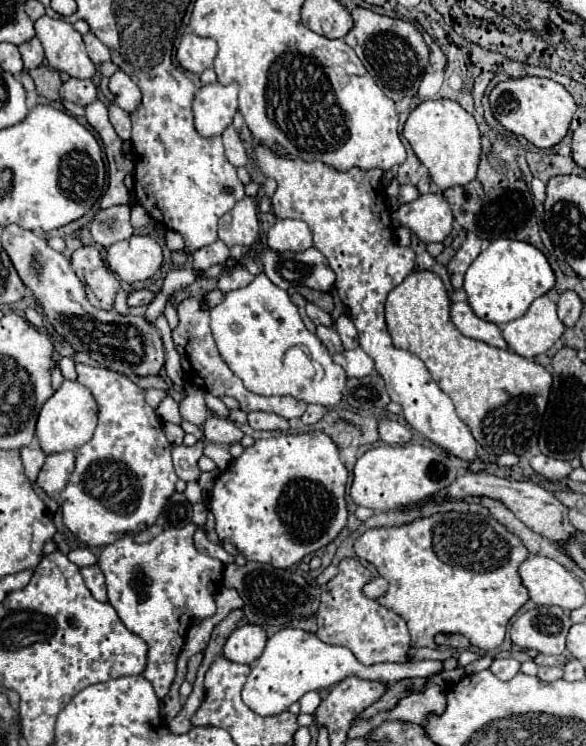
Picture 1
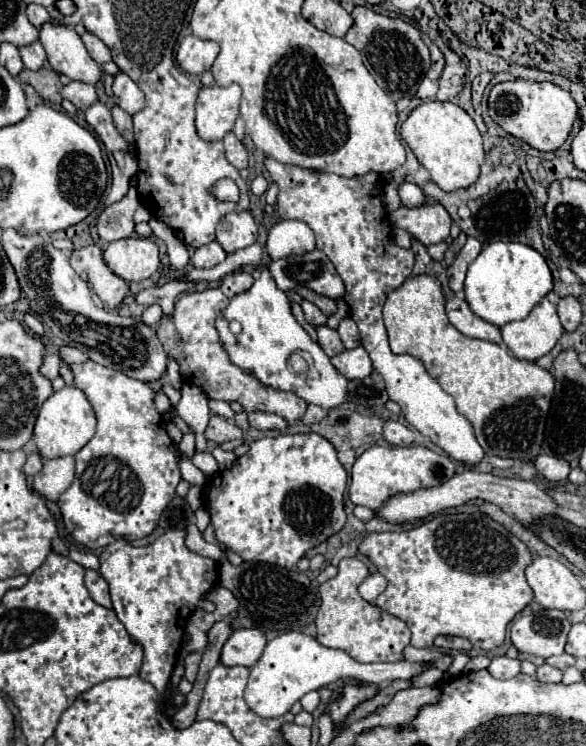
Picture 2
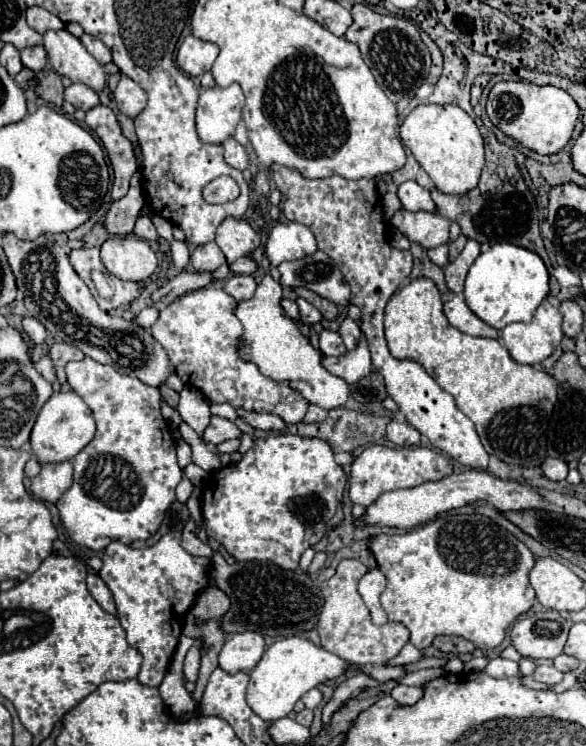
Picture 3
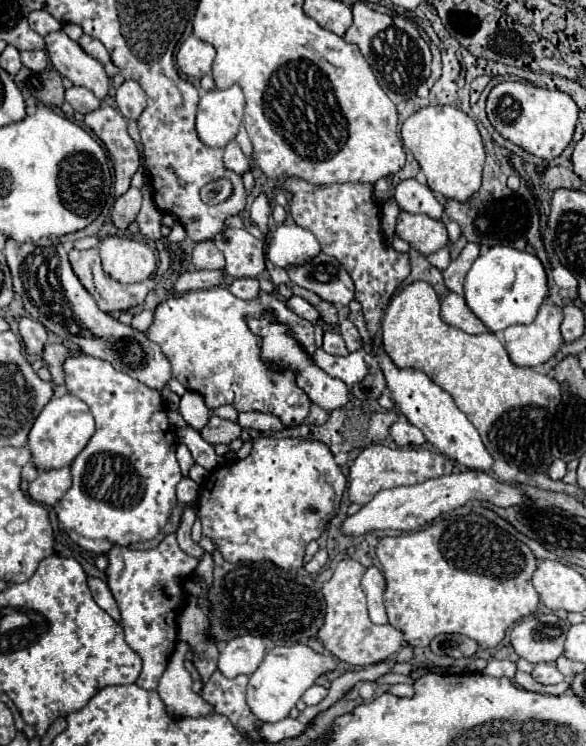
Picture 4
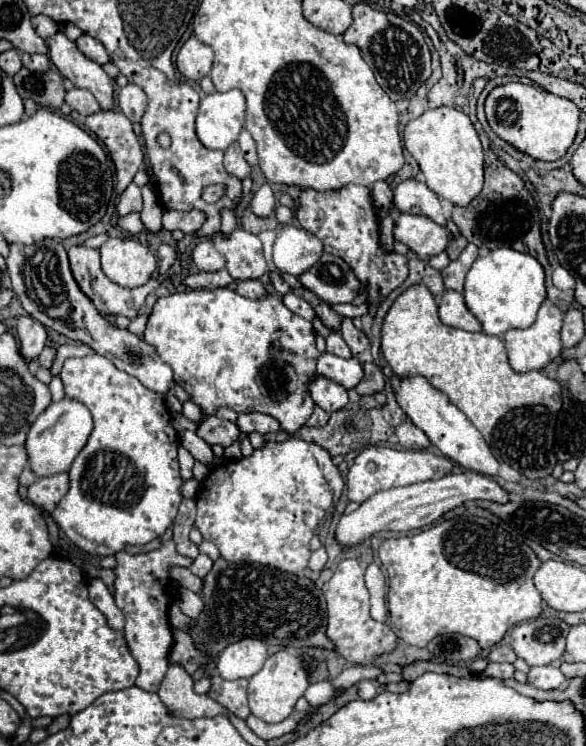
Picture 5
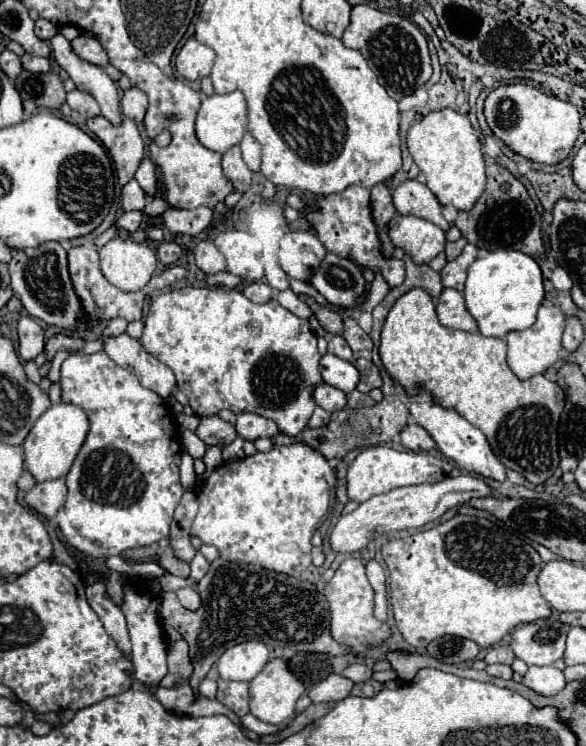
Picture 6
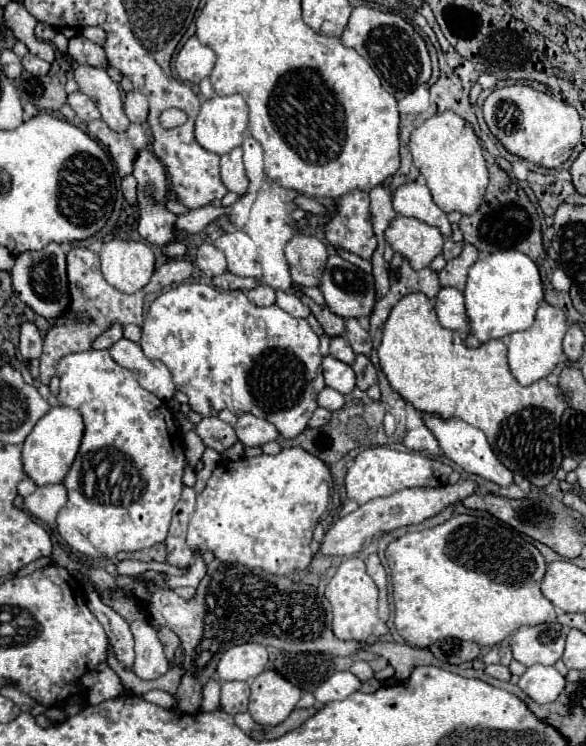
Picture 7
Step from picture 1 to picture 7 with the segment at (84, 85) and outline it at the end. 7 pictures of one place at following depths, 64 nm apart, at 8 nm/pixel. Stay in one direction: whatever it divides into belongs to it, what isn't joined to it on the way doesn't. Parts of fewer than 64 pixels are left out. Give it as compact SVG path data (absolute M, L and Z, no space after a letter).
M74 92L74 94L68 94L68 104L72 106L72 110L84 120L84 122L90 122L90 120L96 120L100 118L100 110L98 106L82 92Z

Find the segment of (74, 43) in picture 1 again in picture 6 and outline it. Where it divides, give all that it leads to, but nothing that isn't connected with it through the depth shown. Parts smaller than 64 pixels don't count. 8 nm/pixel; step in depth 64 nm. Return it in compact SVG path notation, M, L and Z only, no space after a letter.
M56 34L50 40L50 46L52 46L54 60L74 80L76 88L92 94L102 108L102 116L112 120L112 124L120 124L122 116L120 116L118 90L116 90L116 84L110 80L110 76L104 72L104 68L84 62L72 50L70 42L62 34Z

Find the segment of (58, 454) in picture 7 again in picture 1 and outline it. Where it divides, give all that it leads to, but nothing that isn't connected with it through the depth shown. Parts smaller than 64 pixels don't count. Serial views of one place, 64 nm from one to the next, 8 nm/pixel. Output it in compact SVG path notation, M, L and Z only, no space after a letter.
M64 380L62 386L54 392L54 396L48 398L46 404L42 406L36 424L36 436L46 454L76 450L80 448L80 444L86 444L92 438L96 422L98 422L98 404L92 392L80 382Z

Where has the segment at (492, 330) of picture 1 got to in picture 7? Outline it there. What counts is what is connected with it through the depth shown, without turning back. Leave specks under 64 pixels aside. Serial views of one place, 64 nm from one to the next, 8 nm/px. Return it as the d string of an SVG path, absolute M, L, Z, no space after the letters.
M440 288L436 296L436 314L444 328L470 334L470 320L464 308L464 296L456 288Z

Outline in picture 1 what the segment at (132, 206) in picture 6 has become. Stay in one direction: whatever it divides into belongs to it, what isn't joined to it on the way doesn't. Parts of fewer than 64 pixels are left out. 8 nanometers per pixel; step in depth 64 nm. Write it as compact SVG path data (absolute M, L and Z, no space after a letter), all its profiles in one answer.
M112 206L108 210L100 210L90 226L94 242L102 248L130 238L132 232L134 230L130 226L130 206Z

